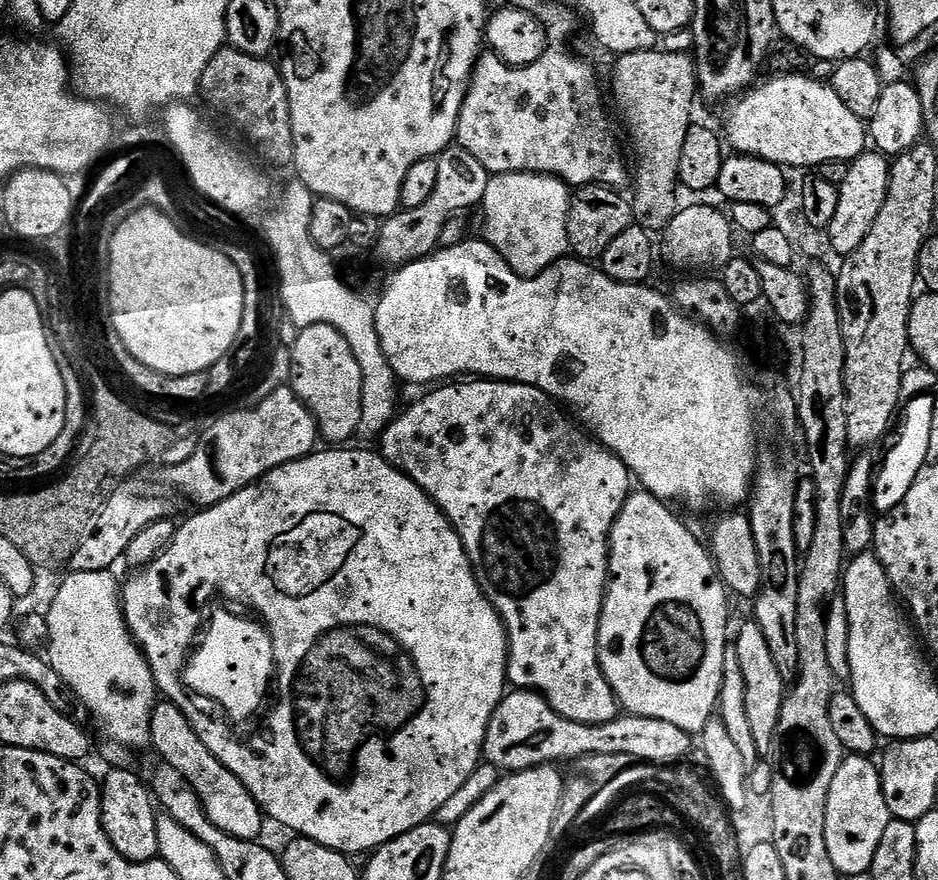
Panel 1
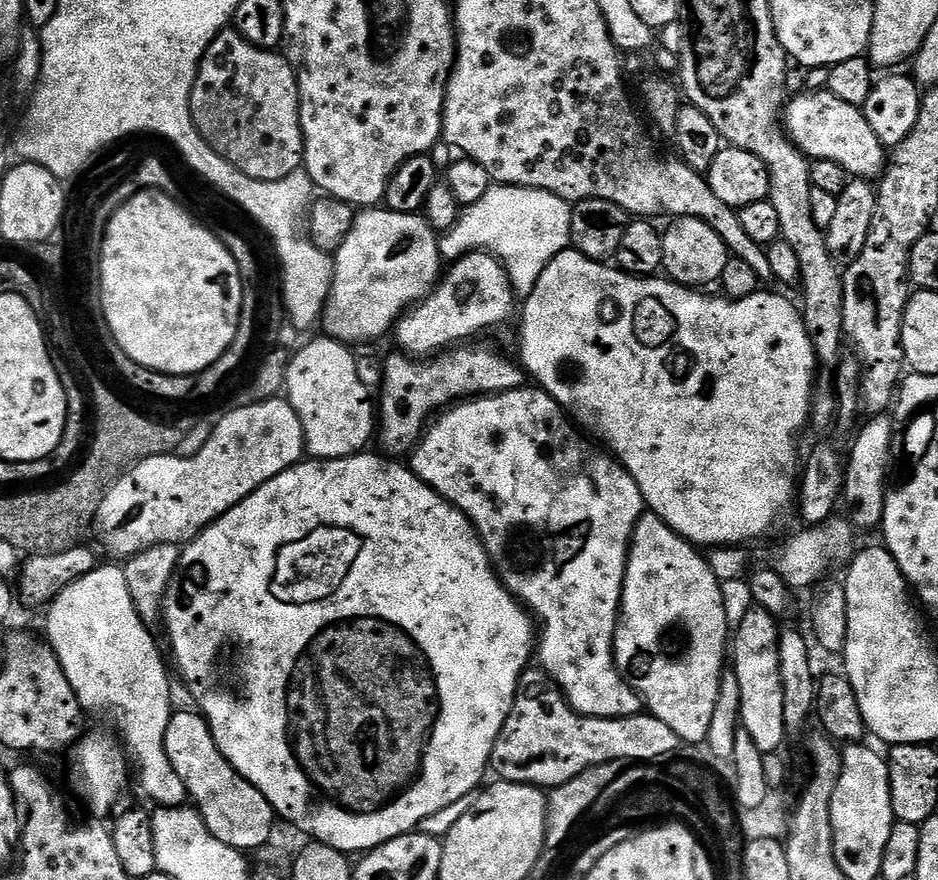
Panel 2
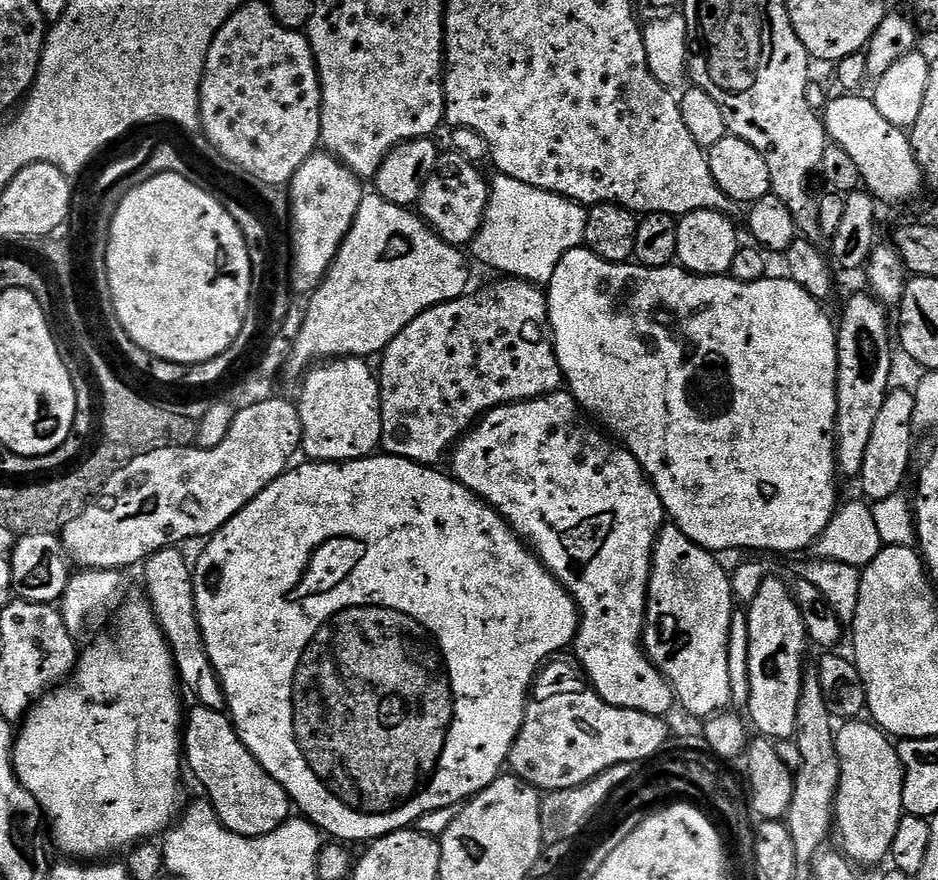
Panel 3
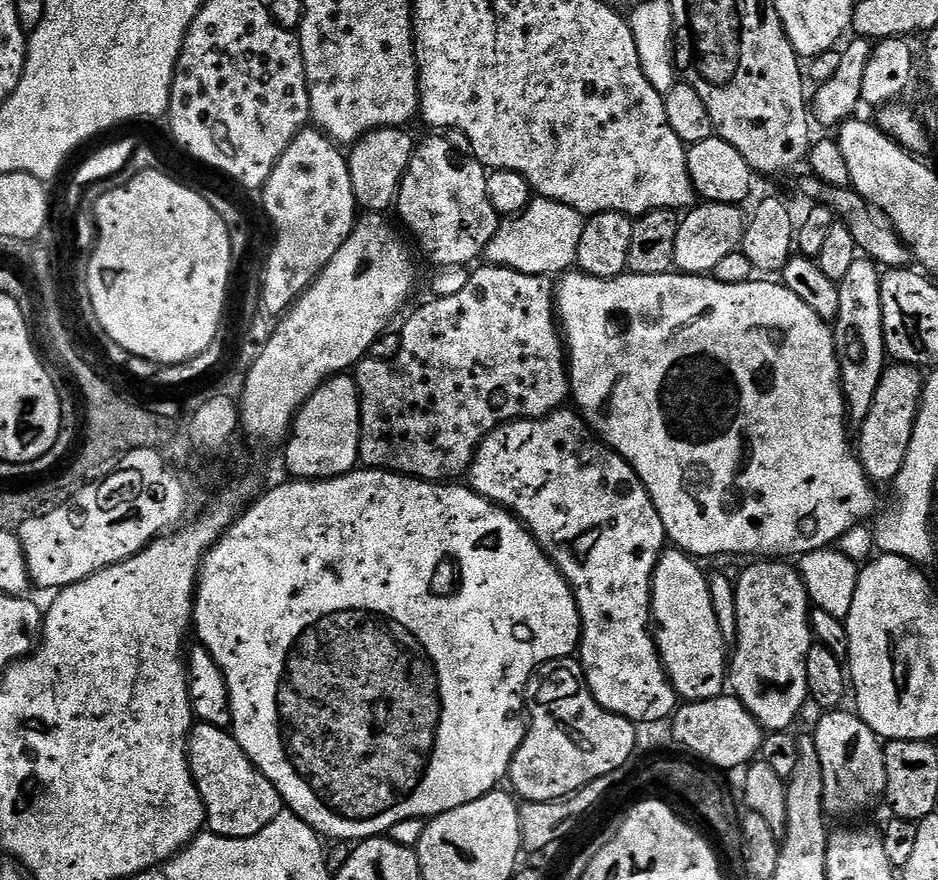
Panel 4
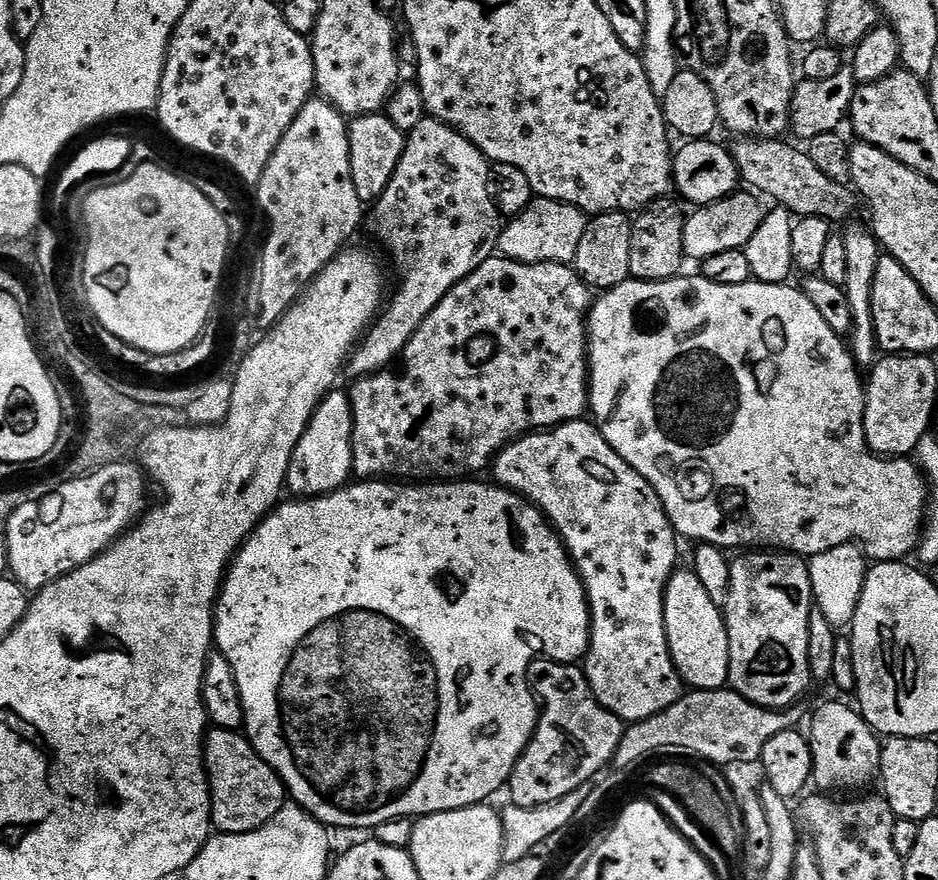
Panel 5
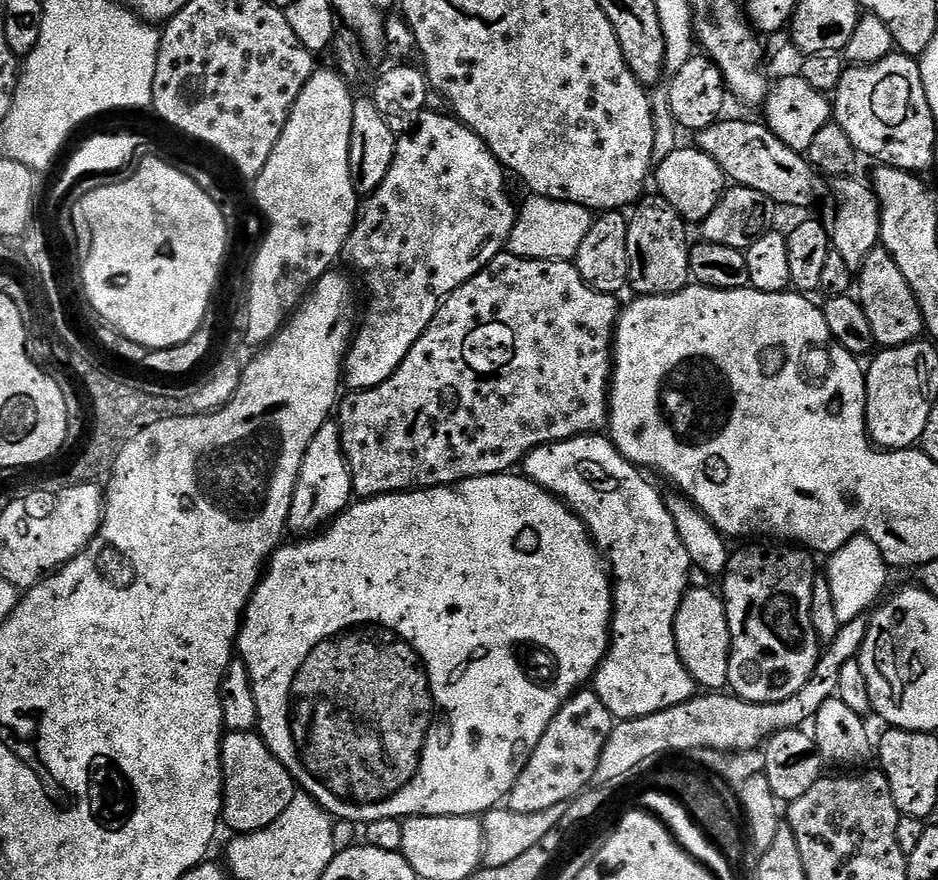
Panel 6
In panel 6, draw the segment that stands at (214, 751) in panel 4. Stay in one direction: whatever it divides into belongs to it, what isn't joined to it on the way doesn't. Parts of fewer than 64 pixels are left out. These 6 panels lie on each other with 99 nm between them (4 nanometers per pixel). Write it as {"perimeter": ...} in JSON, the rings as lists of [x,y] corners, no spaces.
{"perimeter":[[[255,731],[233,732],[225,735],[220,745],[220,765],[224,768],[224,807],[222,809],[222,820],[229,824],[236,834],[245,832],[257,832],[266,826],[270,826],[290,806],[292,799],[298,795],[298,785],[292,779],[291,774],[282,766],[282,762],[268,748],[264,737]]]}

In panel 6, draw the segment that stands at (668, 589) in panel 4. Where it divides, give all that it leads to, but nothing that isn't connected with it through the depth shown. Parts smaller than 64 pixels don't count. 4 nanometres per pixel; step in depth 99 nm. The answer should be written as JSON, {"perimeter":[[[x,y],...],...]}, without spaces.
{"perimeter":[[[689,587],[678,606],[674,622],[676,648],[686,670],[704,690],[724,690],[728,688],[728,663],[732,639],[728,629],[728,619],[723,599],[708,588]]]}

